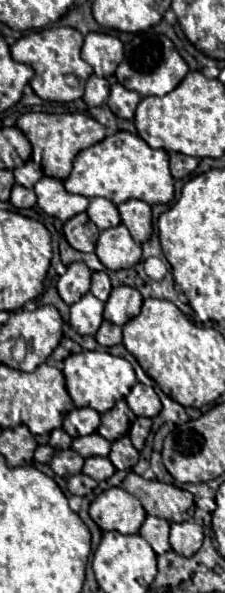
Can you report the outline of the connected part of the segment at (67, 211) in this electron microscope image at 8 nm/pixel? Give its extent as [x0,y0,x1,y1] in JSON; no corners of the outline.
[34,176,88,222]

